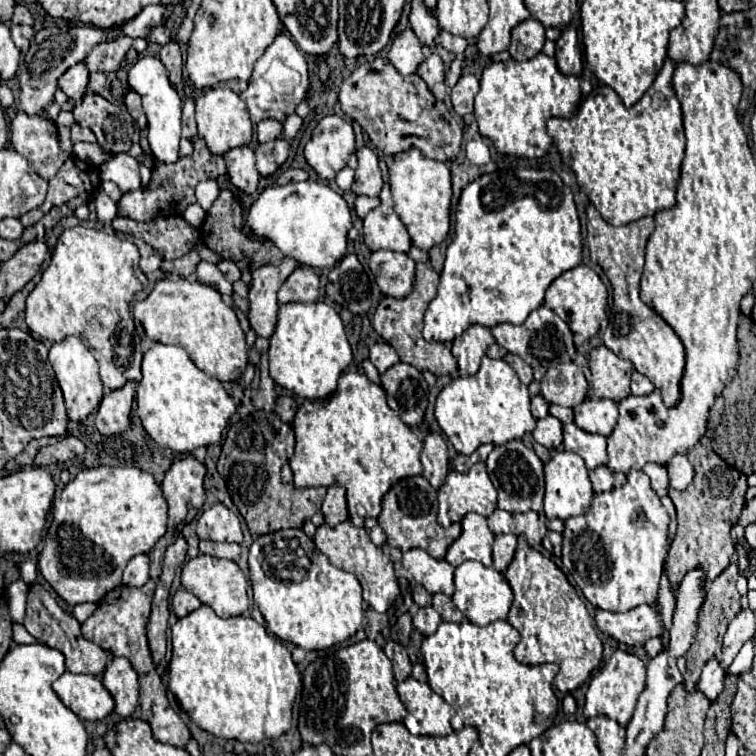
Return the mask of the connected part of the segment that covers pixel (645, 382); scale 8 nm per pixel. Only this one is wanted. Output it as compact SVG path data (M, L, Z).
M634 371L632 373L632 395L648 395L654 391L654 385L650 383L648 377L644 377L642 373Z

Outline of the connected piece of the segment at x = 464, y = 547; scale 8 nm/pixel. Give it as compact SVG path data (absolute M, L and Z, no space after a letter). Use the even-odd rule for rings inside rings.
M468 513L462 519L462 535L448 547L446 561L454 567L464 561L480 561L492 567L492 541L494 533L488 529L486 519L478 513Z

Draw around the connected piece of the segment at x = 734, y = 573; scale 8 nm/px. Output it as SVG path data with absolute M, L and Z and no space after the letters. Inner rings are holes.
M732 561L708 587L706 587L706 601L700 609L700 617L698 617L698 633L696 633L696 641L690 647L690 651L686 653L686 661L688 661L688 671L684 675L684 685L688 691L696 689L698 677L702 673L702 667L708 659L718 659L720 657L720 649L722 649L722 635L726 633L730 621L736 617L736 613L740 611L738 607L738 591L736 591L736 579L738 579L738 563Z

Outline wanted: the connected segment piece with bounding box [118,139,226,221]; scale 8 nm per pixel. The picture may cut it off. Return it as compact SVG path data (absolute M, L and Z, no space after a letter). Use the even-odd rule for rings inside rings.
M198 139L194 143L194 153L192 155L182 157L176 163L172 163L172 165L156 161L156 169L152 171L152 181L150 181L148 189L146 191L136 189L132 193L126 193L120 199L120 203L118 203L118 215L130 217L130 219L136 219L136 221L150 221L150 219L160 217L160 215L180 217L186 211L186 207L196 201L194 187L200 181L204 181L204 179L216 179L218 175L226 175L224 157L222 155L212 155L208 151L204 139Z

